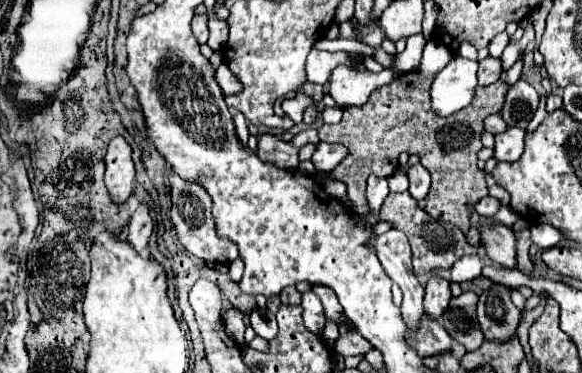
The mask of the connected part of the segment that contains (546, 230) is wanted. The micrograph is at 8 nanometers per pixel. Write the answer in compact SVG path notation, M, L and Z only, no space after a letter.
M531 225L531 241L537 245L537 247L541 247L541 249L547 249L547 247L553 247L553 245L557 245L559 241L563 241L565 237L555 229L555 227L551 227L551 225Z

